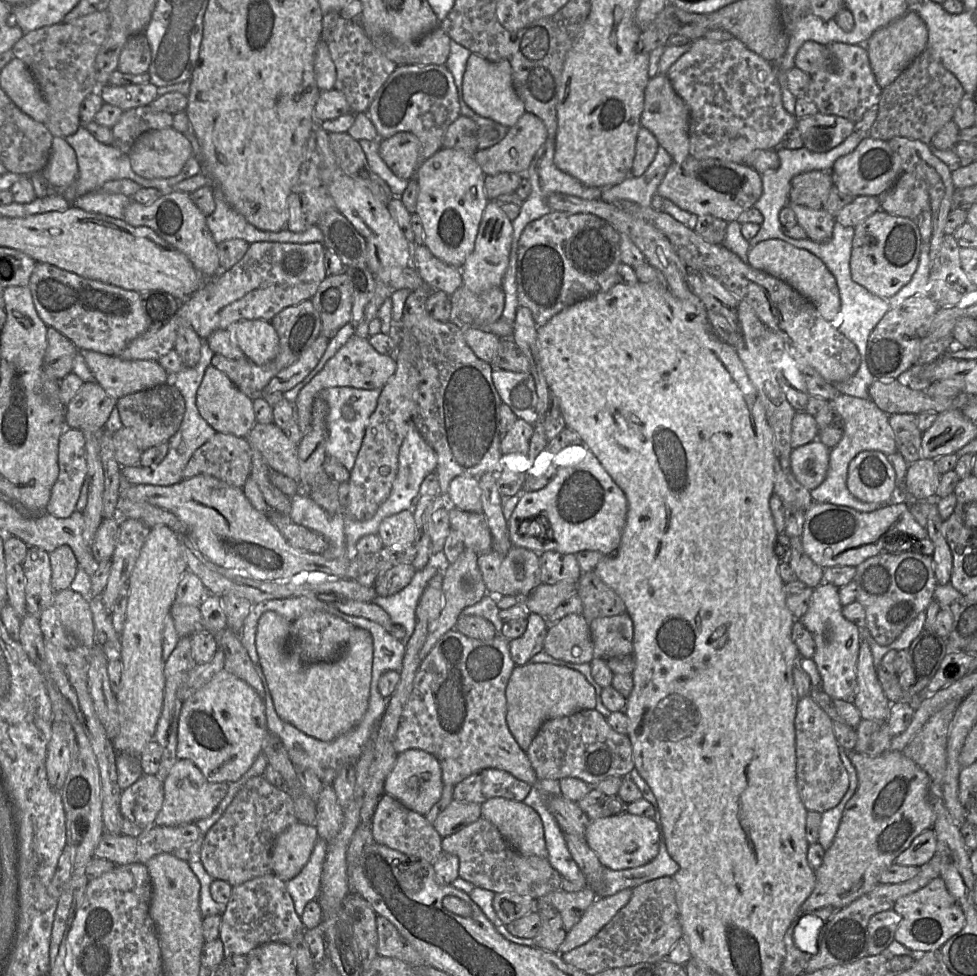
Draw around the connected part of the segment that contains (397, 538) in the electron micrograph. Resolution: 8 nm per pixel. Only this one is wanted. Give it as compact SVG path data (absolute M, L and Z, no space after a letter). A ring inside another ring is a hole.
M404 510L385 518L377 532L384 546L413 544L416 534L415 519L411 510Z

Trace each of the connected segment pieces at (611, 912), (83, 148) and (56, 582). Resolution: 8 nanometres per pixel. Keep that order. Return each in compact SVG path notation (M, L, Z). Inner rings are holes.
M624 889L609 897L598 897L567 933L559 954L569 952L594 937L629 902L632 890Z
M81 126L76 133L67 136L64 139L74 149L79 169L77 180L73 185L65 190L74 190L77 197L98 190L106 182L120 179L129 179L138 183L144 188L154 188L160 191L162 194L166 194L172 192L173 188L183 180L203 173L201 161L192 156L188 159L182 171L177 176L166 179L146 179L133 171L130 164L129 154L122 153L119 149L115 148L111 144L106 145L99 142L84 126Z
M61 546L49 554L51 587L55 594L70 588L78 570L76 557L69 546Z

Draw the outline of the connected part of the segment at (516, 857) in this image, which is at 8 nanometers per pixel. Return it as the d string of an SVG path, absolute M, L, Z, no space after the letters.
M484 818L443 837L441 846L443 852L458 857L459 877L475 887L494 893L514 892L535 900L561 889L563 877L548 858L521 854L506 841L495 825Z

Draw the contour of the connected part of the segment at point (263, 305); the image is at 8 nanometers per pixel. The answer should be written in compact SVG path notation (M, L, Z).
M262 241L250 244L244 257L228 271L210 279L201 289L181 302L172 319L159 330L147 330L132 340L119 357L126 360L159 360L174 349L182 321L188 321L194 331L206 339L218 329L230 329L242 320L261 319L271 321L283 309L312 299L319 285L326 278L324 265L325 247L321 242L289 243Z

